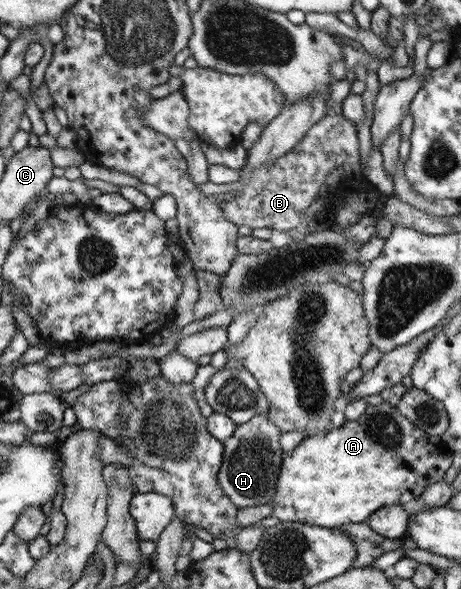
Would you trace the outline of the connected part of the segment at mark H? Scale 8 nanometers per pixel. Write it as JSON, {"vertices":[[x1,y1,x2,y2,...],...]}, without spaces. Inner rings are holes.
{"vertices":[[266,414,253,415,247,422,238,424,233,434,222,443,223,456,217,479,225,496,238,508,267,505,275,492,275,482,285,453,279,447,281,430]]}

